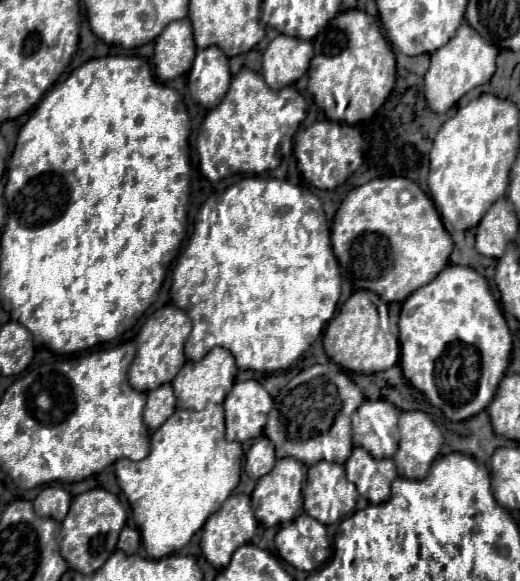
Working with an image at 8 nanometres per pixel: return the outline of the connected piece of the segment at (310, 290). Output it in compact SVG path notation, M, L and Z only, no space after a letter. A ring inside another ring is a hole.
M249 175L249 177L243 177L239 183L231 185L223 195L221 199L217 199L217 195L211 195L203 207L199 209L197 217L195 217L195 231L187 243L187 247L183 249L183 253L179 255L175 267L173 267L173 285L171 285L171 303L179 309L183 309L191 321L193 321L193 329L191 329L191 335L187 337L187 343L185 343L185 357L189 361L201 361L201 357L205 357L207 351L211 351L213 347L225 347L233 353L235 357L235 363L239 369L251 369L251 371L267 371L267 373L273 373L273 371L281 371L281 369L287 369L291 367L307 349L309 345L313 343L315 337L321 335L323 327L327 325L327 321L333 317L335 309L337 309L337 301L339 301L339 295L341 295L341 277L339 277L339 263L337 263L337 257L333 255L333 249L331 249L331 241L329 241L329 225L325 221L325 215L321 211L321 201L311 195L309 191L301 189L301 187L295 187L287 181L279 181L279 179L273 179L273 177L259 177L259 175ZM203 283L213 283L213 293L217 293L217 299L223 299L223 301L205 301L201 297L193 297L193 289L195 287L201 287Z

